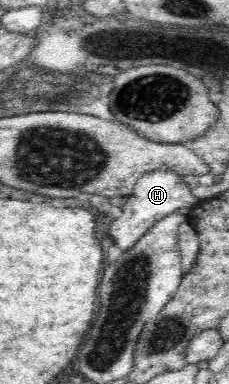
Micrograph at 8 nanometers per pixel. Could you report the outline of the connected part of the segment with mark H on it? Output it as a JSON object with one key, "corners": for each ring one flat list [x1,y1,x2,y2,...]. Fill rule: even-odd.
{"corners":[[174,171,148,172,142,179,136,182,133,194,128,197,128,201,121,206,122,215,113,218,109,234,122,253,130,250,136,242,140,241,157,220,162,220,165,216,176,212,180,208,192,207,199,200,191,194,191,189,185,184,184,175,178,175]]}

